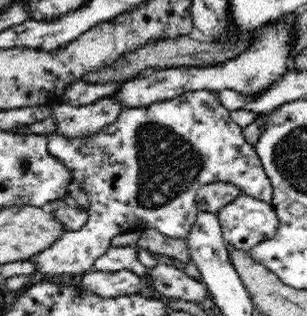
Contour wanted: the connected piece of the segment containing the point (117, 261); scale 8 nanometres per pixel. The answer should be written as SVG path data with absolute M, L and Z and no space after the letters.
M111 247L93 265L94 270L102 272L129 270L138 276L147 276L149 272L149 268L138 261L138 248L132 247Z

